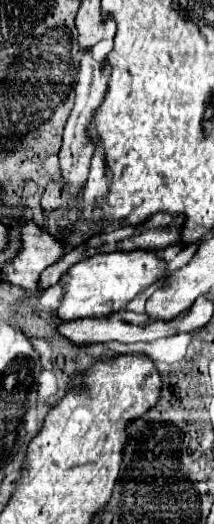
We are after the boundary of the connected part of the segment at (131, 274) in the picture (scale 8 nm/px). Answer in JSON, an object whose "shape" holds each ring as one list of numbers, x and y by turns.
{"shape":[[113,251,113,253,99,253,75,263,67,271,67,281,61,297,61,305,57,307,57,317,63,321,83,319,83,317,103,317,113,311,125,307,137,293,145,287,153,285,159,275,163,275,167,263,159,259,153,251]]}

